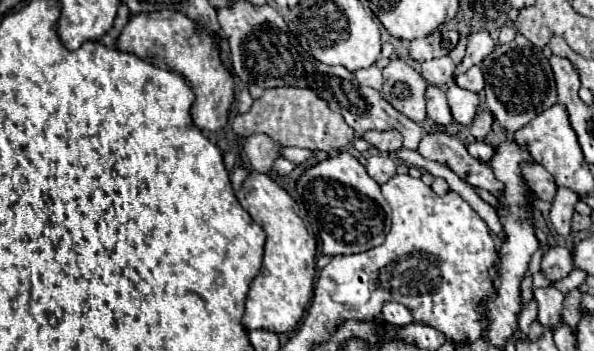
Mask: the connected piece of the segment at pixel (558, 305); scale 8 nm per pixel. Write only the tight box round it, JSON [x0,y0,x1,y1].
[534,287,564,327]

